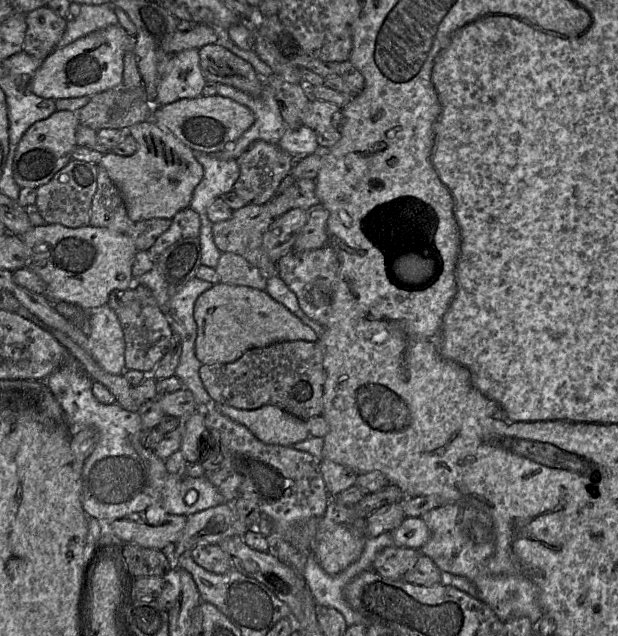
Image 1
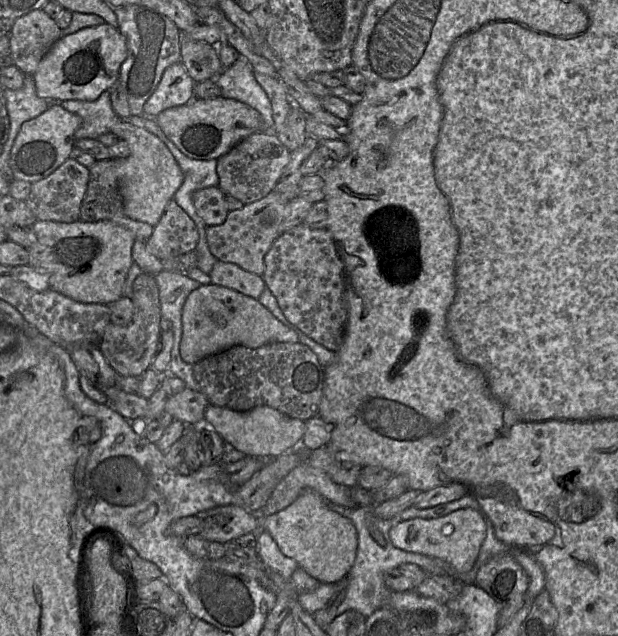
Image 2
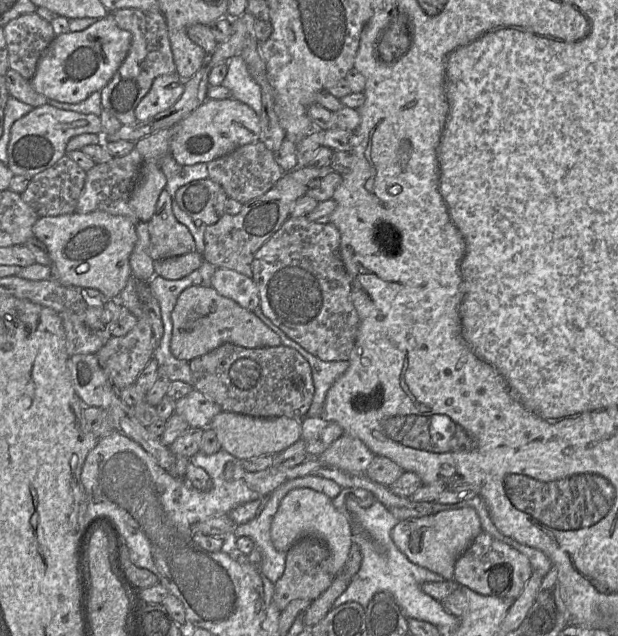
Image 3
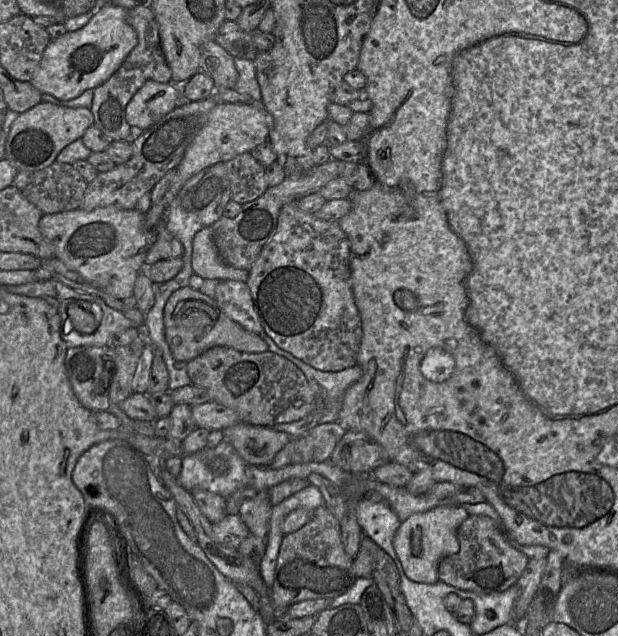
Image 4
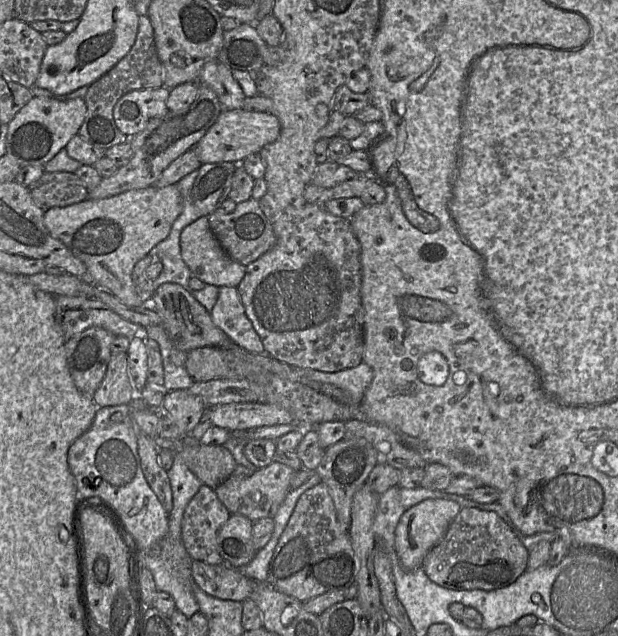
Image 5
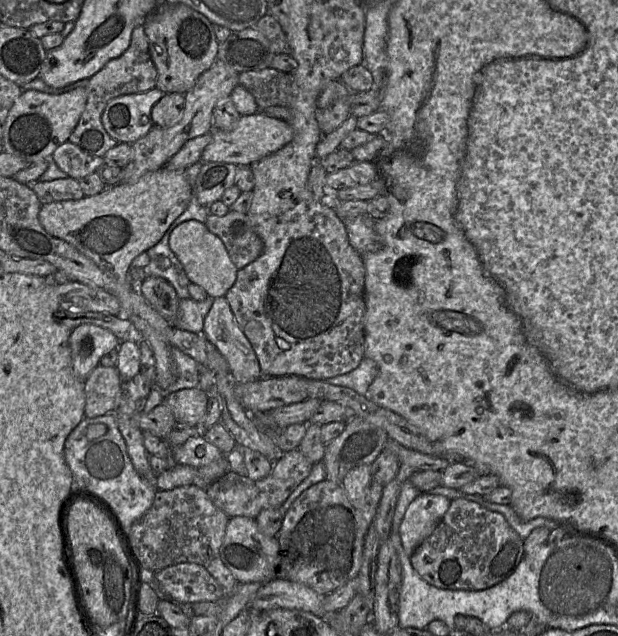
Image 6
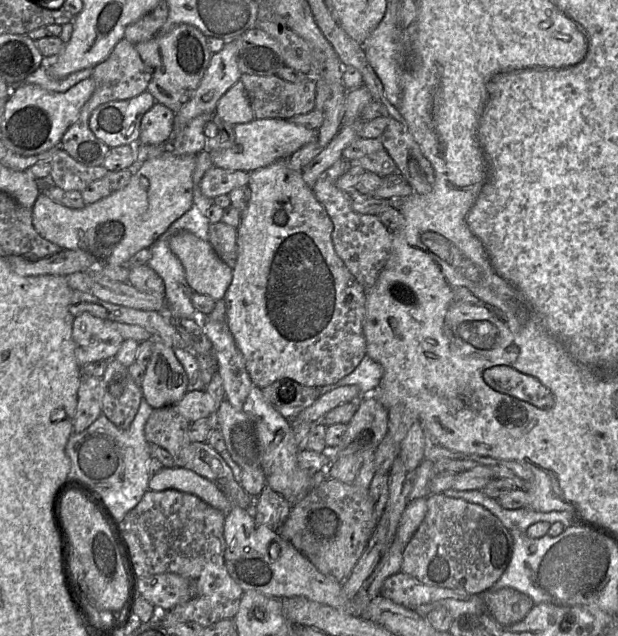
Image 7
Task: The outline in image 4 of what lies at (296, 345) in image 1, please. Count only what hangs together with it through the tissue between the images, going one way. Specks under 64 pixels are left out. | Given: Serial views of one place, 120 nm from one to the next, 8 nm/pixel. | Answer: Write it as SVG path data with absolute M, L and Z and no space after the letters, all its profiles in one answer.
M216 346L187 362L187 374L191 383L205 389L211 401L234 410L240 421L273 427L275 424L297 421L307 416L315 406L315 397L305 374L288 359L270 351L247 353L231 347Z

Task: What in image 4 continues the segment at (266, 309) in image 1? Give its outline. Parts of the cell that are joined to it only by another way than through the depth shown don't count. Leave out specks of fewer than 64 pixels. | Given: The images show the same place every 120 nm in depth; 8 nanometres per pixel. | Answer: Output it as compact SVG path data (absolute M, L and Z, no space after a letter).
M189 286L176 290L169 297L164 307L164 325L166 342L178 361L189 362L216 346L231 347L247 353L262 353L268 350L265 340L227 317L215 299Z

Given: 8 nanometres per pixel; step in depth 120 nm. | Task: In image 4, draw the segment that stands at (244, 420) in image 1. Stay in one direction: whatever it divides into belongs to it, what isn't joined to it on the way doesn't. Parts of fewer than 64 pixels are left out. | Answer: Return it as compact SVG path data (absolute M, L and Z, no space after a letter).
M238 422L222 430L244 461L251 465L268 466L275 455L292 439L272 427Z

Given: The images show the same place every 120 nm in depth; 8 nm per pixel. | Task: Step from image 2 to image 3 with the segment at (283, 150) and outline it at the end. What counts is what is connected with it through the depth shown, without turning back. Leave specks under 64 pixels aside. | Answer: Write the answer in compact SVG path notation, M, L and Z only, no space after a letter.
M261 141L243 145L208 162L208 177L222 186L228 198L243 204L265 194L284 175L285 172L275 161L274 154Z

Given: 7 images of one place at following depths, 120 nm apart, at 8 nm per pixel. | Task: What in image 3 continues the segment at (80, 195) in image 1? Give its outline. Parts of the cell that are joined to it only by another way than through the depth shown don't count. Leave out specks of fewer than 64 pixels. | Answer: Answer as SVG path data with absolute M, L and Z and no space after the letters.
M65 155L49 168L31 177L27 188L20 194L21 198L39 217L74 213L85 185L86 173Z

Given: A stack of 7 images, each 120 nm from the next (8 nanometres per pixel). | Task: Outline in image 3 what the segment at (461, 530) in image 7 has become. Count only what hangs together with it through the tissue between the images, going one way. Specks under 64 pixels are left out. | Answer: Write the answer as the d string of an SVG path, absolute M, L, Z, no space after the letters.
M482 531L457 559L453 580L479 594L515 600L531 577L533 569L528 558L486 531Z

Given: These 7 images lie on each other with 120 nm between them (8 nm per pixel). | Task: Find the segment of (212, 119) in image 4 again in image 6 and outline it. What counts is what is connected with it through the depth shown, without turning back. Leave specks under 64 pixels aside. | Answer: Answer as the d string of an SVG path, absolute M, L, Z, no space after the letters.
M263 112L241 116L231 131L213 129L211 126L210 132L212 140L202 152L201 161L204 163L225 162L237 166L251 165L280 150L294 137L294 130L288 122L272 118Z

